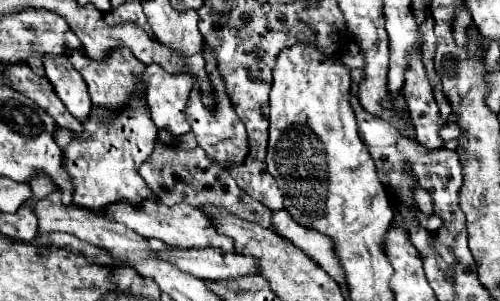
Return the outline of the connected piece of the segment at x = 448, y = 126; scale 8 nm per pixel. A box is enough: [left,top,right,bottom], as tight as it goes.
[439,123,460,141]

